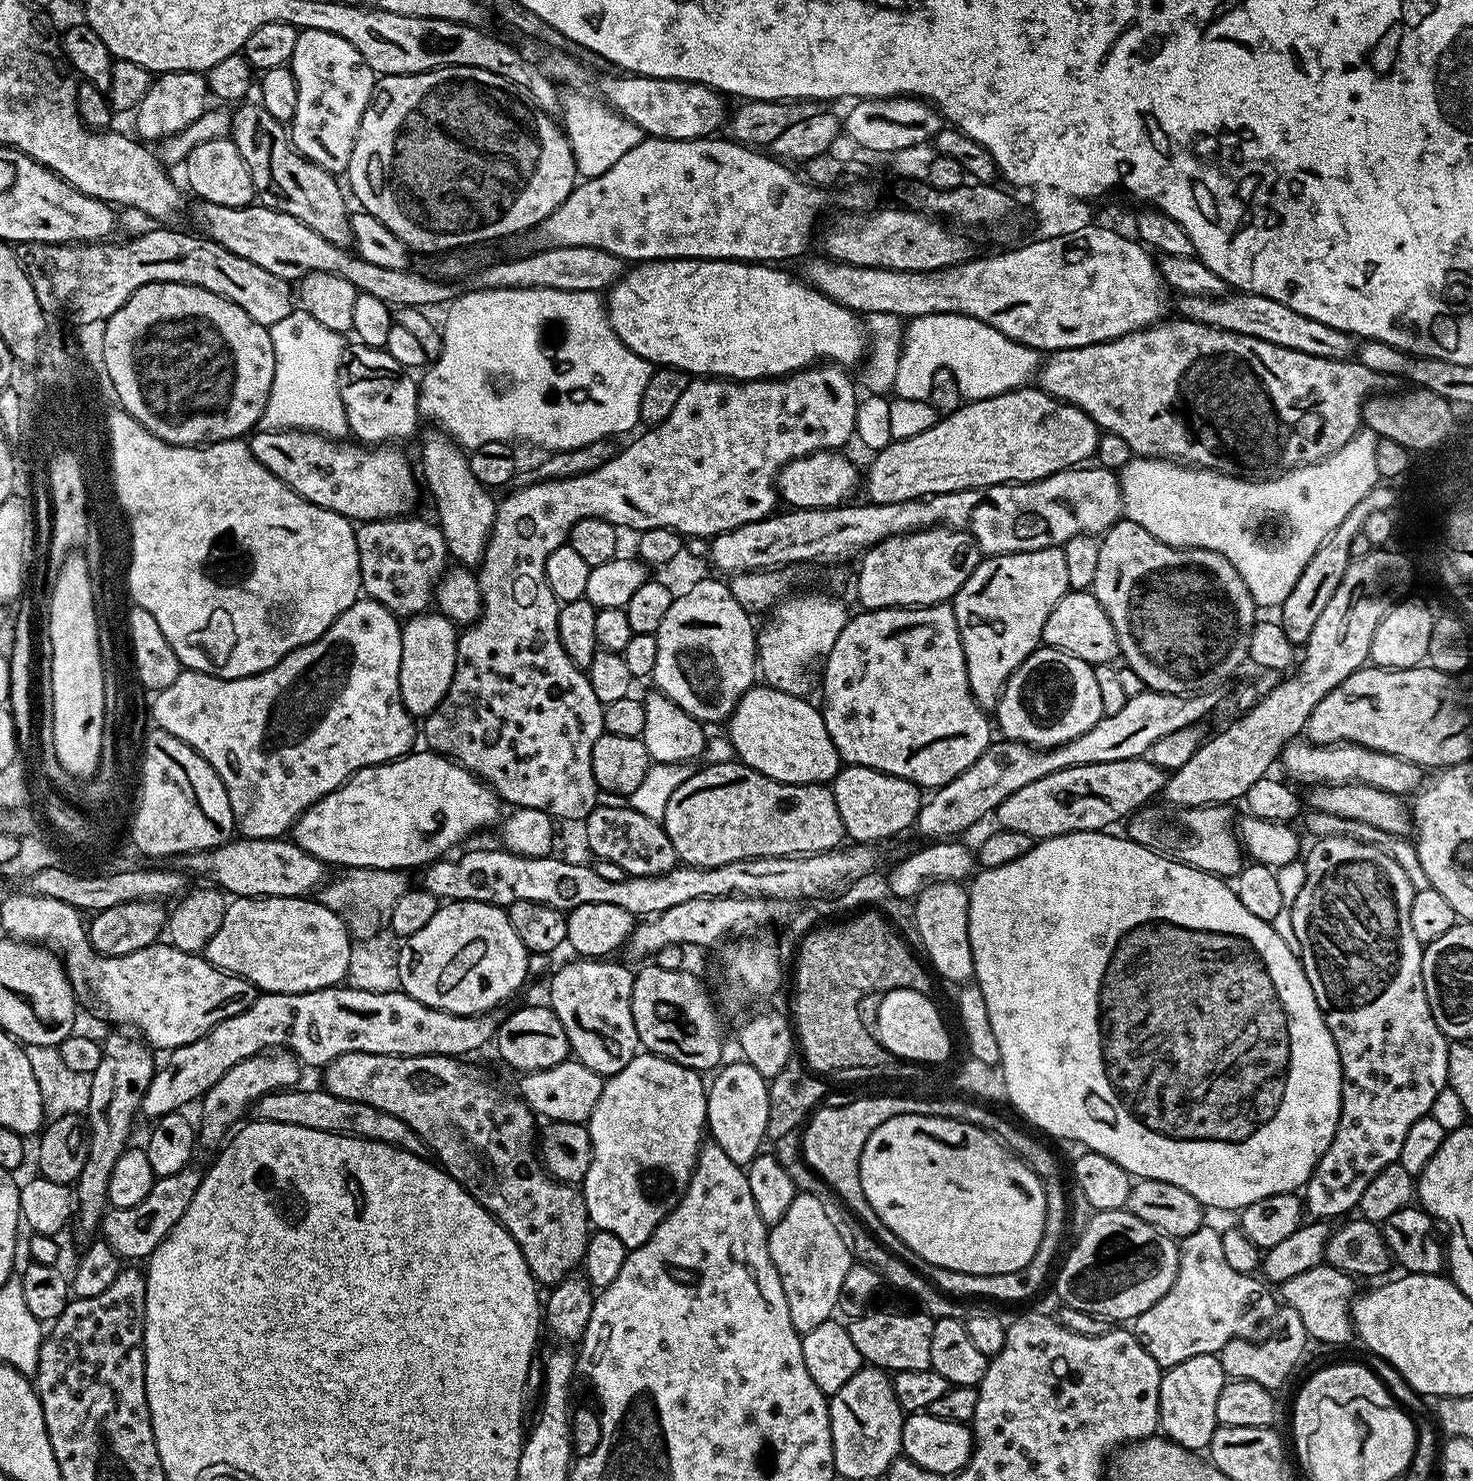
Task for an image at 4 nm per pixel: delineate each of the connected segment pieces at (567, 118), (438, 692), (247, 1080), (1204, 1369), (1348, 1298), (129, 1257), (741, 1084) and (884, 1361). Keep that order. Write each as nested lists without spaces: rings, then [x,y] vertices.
[[[568,90],[563,93],[562,127],[572,143],[577,173],[605,172],[610,170],[610,166],[614,166],[614,162],[618,162],[618,158],[622,158],[622,154],[626,154],[626,150],[634,150],[634,146],[641,144],[646,139],[646,134],[637,124],[605,104],[603,99],[595,95],[587,96],[580,91],[584,90]]]
[[[429,610],[418,616],[407,617],[400,629],[402,634],[402,666],[398,670],[398,682],[402,702],[413,718],[423,718],[432,713],[446,698],[456,669],[457,625],[443,612]]]
[[[269,1050],[238,1062],[238,1066],[225,1067],[219,1073],[216,1085],[202,1098],[201,1104],[204,1105],[200,1108],[200,1124],[198,1120],[199,1143],[219,1145],[229,1135],[228,1127],[236,1123],[239,1125],[240,1115],[247,1113],[258,1098],[282,1088],[297,1087],[301,1083],[300,1071],[300,1061],[287,1050]]]
[[[1198,1354],[1198,1358],[1186,1358],[1186,1362],[1178,1362],[1178,1366],[1167,1369],[1160,1378],[1160,1428],[1163,1435],[1189,1450],[1207,1449],[1218,1427],[1218,1394],[1222,1394],[1225,1383],[1222,1362],[1216,1354]]]
[[[1321,1266],[1306,1270],[1306,1274],[1294,1274],[1294,1278],[1279,1285],[1278,1296],[1287,1307],[1298,1310],[1298,1318],[1302,1318],[1302,1326],[1306,1326],[1313,1341],[1344,1344],[1354,1336],[1352,1302],[1358,1292],[1356,1284],[1357,1281],[1348,1273],[1337,1268]]]
[[[189,1166],[178,1170],[178,1174],[157,1178],[150,1194],[146,1194],[146,1198],[142,1198],[138,1206],[112,1208],[105,1215],[102,1221],[102,1238],[125,1261],[140,1262],[151,1256],[158,1245],[170,1234],[170,1230],[178,1226],[178,1218],[186,1214],[186,1206],[194,1202],[194,1194],[198,1194],[201,1175],[201,1169]]]
[[[747,1062],[739,1063],[728,1065],[725,1063],[715,1073],[717,1076],[713,1078],[712,1084],[710,1080],[707,1085],[708,1122],[706,1128],[711,1139],[718,1146],[722,1146],[722,1150],[726,1150],[726,1158],[730,1158],[738,1165],[747,1166],[761,1155],[760,1143],[765,1143],[768,1134],[769,1081],[764,1080],[762,1074],[754,1070],[754,1066],[750,1066]]]
[[[923,1311],[916,1314],[892,1314],[890,1312],[865,1313],[847,1323],[850,1338],[854,1341],[861,1359],[869,1365],[888,1372],[922,1370],[931,1367],[931,1335],[934,1318]]]

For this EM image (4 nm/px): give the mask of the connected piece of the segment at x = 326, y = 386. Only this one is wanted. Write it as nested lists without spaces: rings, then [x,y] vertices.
[[[294,310],[286,314],[282,322],[271,324],[268,333],[274,346],[274,382],[270,386],[268,401],[260,415],[259,427],[265,432],[303,430],[329,438],[347,437],[348,419],[338,386],[338,366],[346,347],[345,337],[339,332],[329,330],[327,326],[322,326],[318,318],[303,310]]]

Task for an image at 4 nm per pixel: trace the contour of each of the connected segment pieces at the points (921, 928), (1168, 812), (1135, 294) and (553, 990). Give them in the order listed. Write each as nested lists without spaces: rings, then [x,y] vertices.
[[[937,880],[922,889],[914,901],[914,907],[916,932],[928,955],[927,963],[931,971],[955,986],[971,981],[974,977],[974,962],[968,937],[968,888],[955,880]]]
[[[1152,802],[1132,813],[1126,824],[1126,835],[1129,840],[1146,846],[1146,850],[1154,850],[1160,856],[1212,876],[1231,878],[1237,876],[1246,863],[1241,842],[1234,835],[1232,810],[1222,804],[1209,804],[1207,808],[1177,808]]]
[[[1093,222],[1074,234],[1034,240],[1033,244],[1012,248],[997,256],[984,256],[981,260],[969,258],[953,268],[941,268],[939,272],[854,266],[843,264],[840,260],[819,258],[803,261],[802,276],[810,287],[817,288],[826,294],[826,298],[857,314],[892,314],[901,318],[930,314],[973,316],[986,322],[986,326],[994,326],[994,330],[1006,334],[1006,338],[1030,346],[1041,354],[1116,340],[1119,336],[1148,328],[1165,319],[1166,285],[1160,278],[1153,253],[1139,239],[1122,238],[1113,229],[1102,229]]]
[[[572,958],[569,964],[562,965],[553,974],[552,981],[548,984],[547,1003],[566,1030],[571,1055],[605,1078],[618,1074],[618,1070],[625,1068],[638,1055],[641,1047],[632,1013],[634,972],[626,965],[615,964],[614,961],[612,958]]]

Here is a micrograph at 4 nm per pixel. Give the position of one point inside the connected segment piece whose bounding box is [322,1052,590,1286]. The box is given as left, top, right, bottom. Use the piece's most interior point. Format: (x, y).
(485, 1139)

